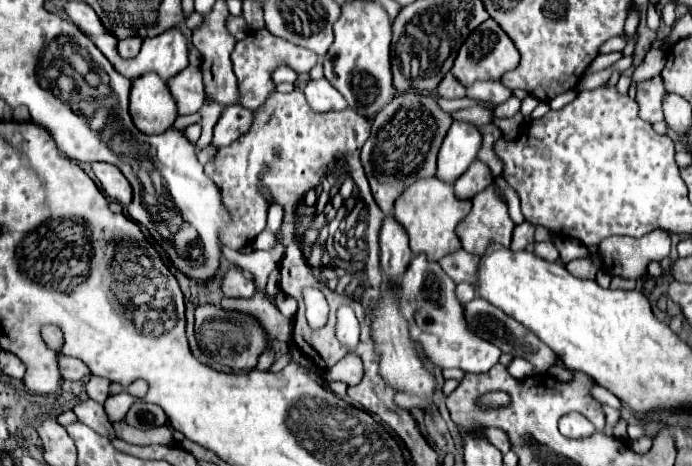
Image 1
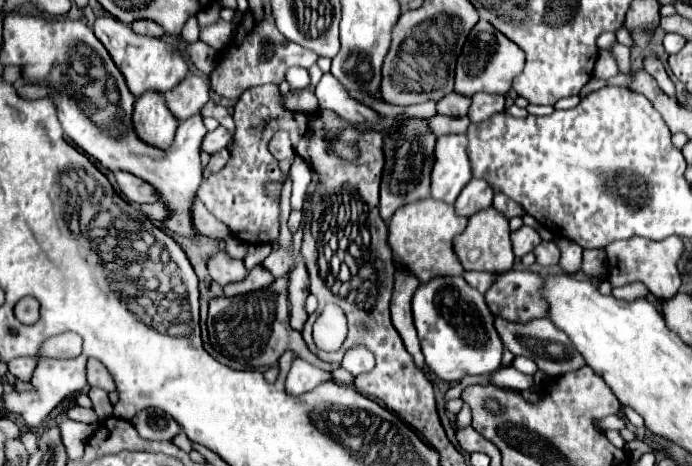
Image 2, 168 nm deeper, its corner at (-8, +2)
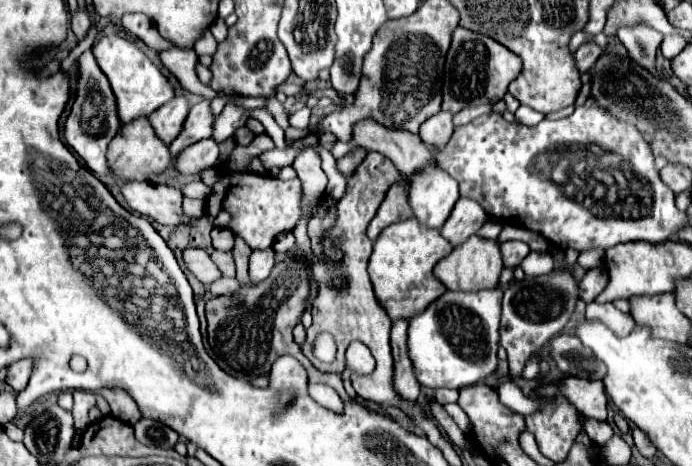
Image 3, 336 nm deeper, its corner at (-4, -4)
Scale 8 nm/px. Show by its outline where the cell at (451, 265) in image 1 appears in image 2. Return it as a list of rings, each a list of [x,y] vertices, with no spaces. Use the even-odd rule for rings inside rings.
[[[504,271],[504,273],[494,273],[496,281],[492,287],[486,291],[486,303],[494,315],[502,315],[508,321],[528,321],[528,319],[538,319],[546,317],[546,303],[540,299],[540,279],[532,271]]]

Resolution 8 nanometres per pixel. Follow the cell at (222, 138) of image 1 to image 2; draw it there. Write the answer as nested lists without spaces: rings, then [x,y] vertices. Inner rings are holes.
[[[220,125],[220,127],[214,129],[212,133],[206,133],[206,137],[204,137],[204,141],[202,141],[202,149],[212,155],[212,153],[228,147],[230,139],[232,139],[232,133],[230,133],[226,127]]]

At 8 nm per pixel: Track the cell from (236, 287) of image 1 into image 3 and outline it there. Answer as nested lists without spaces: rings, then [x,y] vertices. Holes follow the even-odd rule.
[[[188,247],[188,249],[184,249],[184,255],[182,255],[182,257],[184,257],[186,267],[194,273],[194,277],[196,277],[200,283],[210,285],[212,281],[216,281],[218,277],[222,277],[222,273],[220,273],[218,267],[212,263],[212,259],[210,259],[210,255],[208,255],[206,251]]]

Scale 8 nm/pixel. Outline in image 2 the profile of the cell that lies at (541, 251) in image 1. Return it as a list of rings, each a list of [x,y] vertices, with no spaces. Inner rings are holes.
[[[542,241],[536,249],[534,249],[534,255],[536,255],[536,263],[540,265],[556,265],[558,259],[560,259],[560,249],[556,243],[552,241]]]

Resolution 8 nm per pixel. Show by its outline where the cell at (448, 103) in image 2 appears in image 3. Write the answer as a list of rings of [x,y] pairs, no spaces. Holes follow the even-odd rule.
[[[440,111],[436,115],[432,115],[428,121],[422,123],[420,127],[420,139],[432,147],[432,149],[444,149],[444,145],[450,141],[454,133],[454,125],[452,125],[452,113],[448,111]]]

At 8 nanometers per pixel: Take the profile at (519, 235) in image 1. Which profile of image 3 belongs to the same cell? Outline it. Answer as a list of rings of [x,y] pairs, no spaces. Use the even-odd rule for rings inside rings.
[[[506,241],[500,243],[500,253],[502,253],[504,267],[518,267],[522,259],[530,253],[530,247],[522,241]]]

